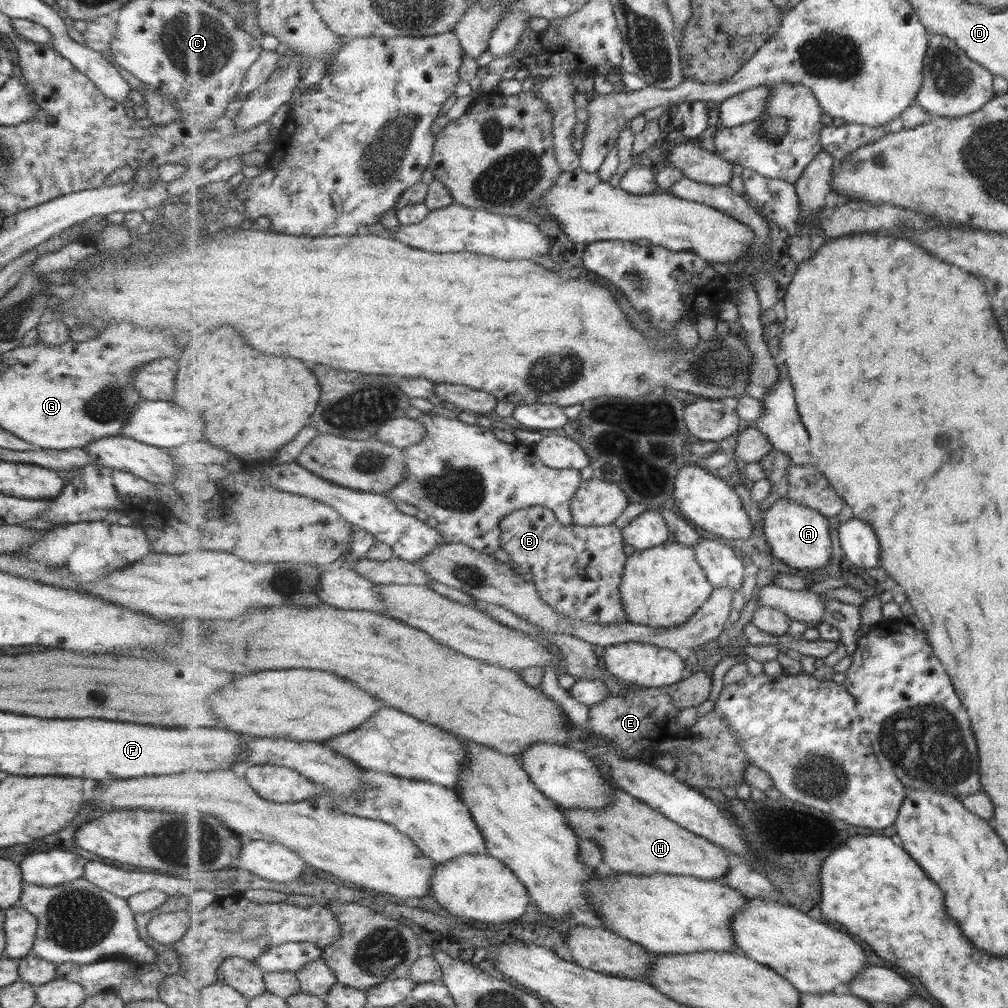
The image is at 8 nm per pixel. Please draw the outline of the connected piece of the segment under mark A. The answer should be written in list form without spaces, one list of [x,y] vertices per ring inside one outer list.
[[[787,496],[777,499],[764,514],[764,535],[775,560],[788,565],[791,570],[816,571],[829,565],[833,542],[827,516],[811,507],[799,505]]]

